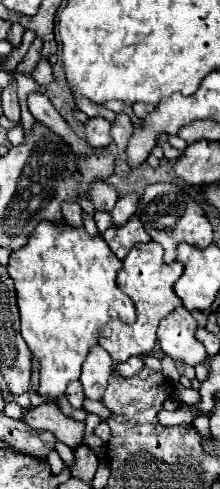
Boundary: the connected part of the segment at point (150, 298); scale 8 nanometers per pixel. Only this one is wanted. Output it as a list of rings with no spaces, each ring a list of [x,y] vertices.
[[[147,242],[147,244],[137,244],[125,258],[123,258],[123,268],[117,272],[117,284],[119,288],[135,300],[135,310],[137,310],[137,320],[135,324],[123,324],[115,312],[110,311],[110,321],[101,326],[99,332],[99,344],[109,352],[109,356],[115,362],[125,362],[131,356],[139,354],[149,354],[157,342],[157,326],[159,322],[173,312],[173,308],[181,306],[179,296],[173,292],[173,284],[179,280],[183,274],[183,264],[179,260],[165,264],[163,262],[163,248],[157,242]]]

